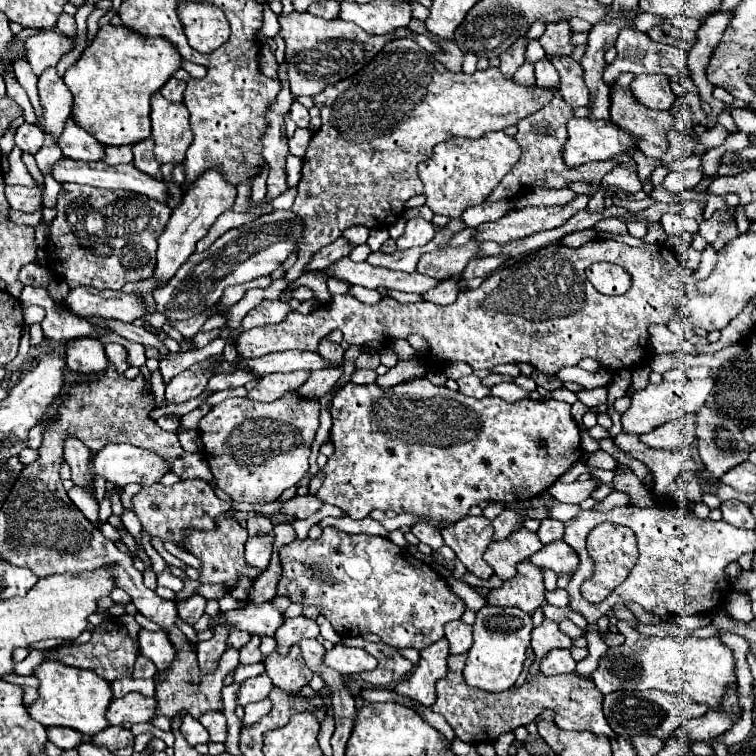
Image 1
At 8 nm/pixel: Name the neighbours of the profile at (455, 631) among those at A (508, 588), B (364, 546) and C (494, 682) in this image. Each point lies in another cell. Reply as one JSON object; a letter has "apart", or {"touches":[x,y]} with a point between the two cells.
{"A":"apart","B":{"touches":[446,622]},"C":{"touches":[471,639]}}

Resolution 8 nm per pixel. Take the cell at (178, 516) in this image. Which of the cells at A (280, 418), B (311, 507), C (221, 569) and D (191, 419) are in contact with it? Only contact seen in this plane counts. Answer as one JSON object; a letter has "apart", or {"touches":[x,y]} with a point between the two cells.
{"A":{"touches":[264,503]},"B":{"touches":[285,502]},"C":{"touches":[203,530]},"D":"apart"}

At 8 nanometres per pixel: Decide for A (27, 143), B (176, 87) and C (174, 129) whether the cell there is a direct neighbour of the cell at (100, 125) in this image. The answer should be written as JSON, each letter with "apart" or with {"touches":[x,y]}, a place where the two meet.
{"A":"apart","B":{"touches":[165,83]},"C":{"touches":[149,112]}}

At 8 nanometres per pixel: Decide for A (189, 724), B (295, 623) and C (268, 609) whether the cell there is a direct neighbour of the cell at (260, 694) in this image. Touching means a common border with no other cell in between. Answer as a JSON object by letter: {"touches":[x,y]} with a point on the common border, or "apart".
{"A":"apart","B":"apart","C":"apart"}

